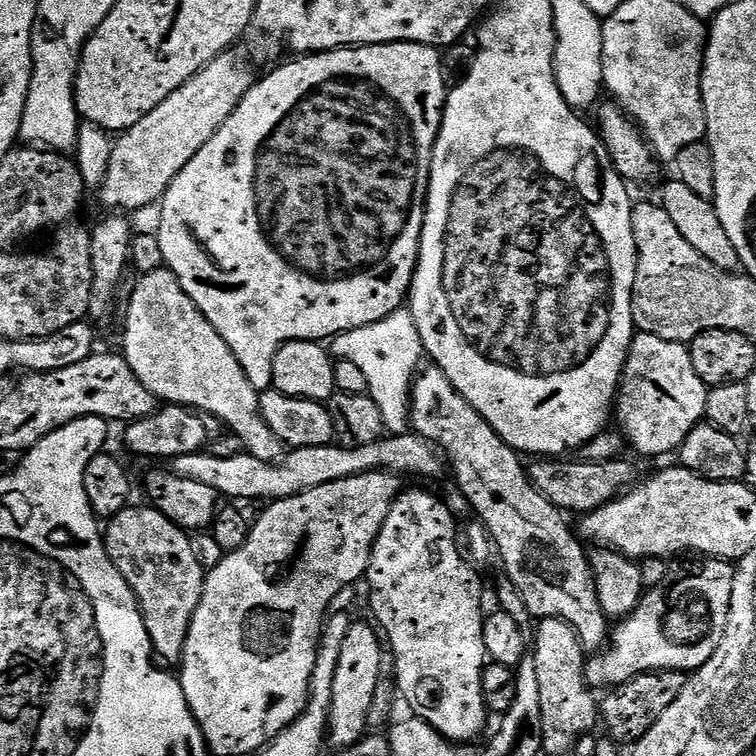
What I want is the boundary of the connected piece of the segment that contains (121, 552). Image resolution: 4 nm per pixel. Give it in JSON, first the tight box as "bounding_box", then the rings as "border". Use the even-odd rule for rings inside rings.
{"bounding_box":[102,506,206,661],"border":[[[129,506],[107,521],[102,532],[104,549],[114,562],[118,574],[130,586],[130,590],[136,595],[136,605],[140,607],[140,613],[144,619],[146,630],[150,634],[153,653],[161,661],[183,661],[186,638],[190,630],[190,622],[202,602],[204,593],[204,578],[206,569],[201,564],[193,537],[184,529],[179,528],[170,518],[166,518],[158,509],[151,506],[135,508]]]}

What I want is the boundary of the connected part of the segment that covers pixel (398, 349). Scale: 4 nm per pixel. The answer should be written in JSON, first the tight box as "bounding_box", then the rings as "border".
{"bounding_box":[330,306,426,436],"border":[[[401,306],[385,320],[341,332],[331,341],[330,352],[336,360],[354,362],[354,366],[360,367],[368,383],[367,395],[372,396],[374,402],[378,402],[378,410],[382,410],[385,433],[394,436],[409,435],[412,382],[421,367],[420,359],[423,361],[426,356],[411,311]]]}

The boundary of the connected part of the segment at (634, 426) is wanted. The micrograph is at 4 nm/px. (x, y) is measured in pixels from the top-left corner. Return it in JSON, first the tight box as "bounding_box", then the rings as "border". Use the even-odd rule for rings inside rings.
{"bounding_box":[614,332,708,456],"border":[[[636,332],[635,335],[633,335],[632,345],[628,351],[628,361],[624,364],[624,375],[620,378],[620,390],[614,405],[615,423],[616,420],[620,423],[621,429],[619,428],[619,431],[622,433],[623,439],[627,441],[627,443],[629,440],[629,442],[632,443],[642,455],[664,456],[667,452],[675,453],[682,446],[682,442],[686,442],[686,434],[690,434],[690,430],[694,430],[694,426],[704,420],[708,389],[708,385],[702,382],[702,378],[698,378],[698,374],[694,374],[694,362],[690,362],[688,349],[683,343],[681,343],[681,341],[658,338],[654,334],[646,334],[645,332]]]}

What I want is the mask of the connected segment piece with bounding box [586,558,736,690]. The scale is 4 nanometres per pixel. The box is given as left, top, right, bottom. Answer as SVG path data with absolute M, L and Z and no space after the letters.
M700 558L697 561L697 564L690 565L681 576L669 575L659 588L645 591L639 606L611 629L606 647L595 653L586 664L586 675L593 689L611 690L639 676L641 672L691 674L710 662L714 650L718 650L718 642L722 642L722 634L726 634L736 568L727 560Z

